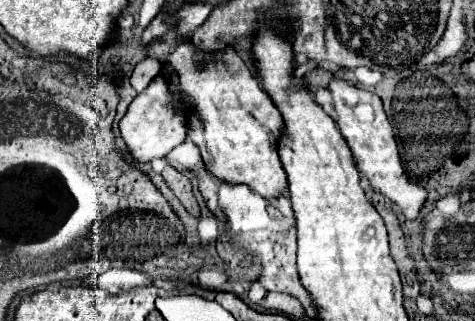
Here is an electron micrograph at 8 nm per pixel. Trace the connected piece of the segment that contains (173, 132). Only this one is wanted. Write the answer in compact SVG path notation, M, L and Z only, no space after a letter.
M158 76L150 82L150 86L142 94L138 94L132 100L126 116L120 120L120 136L136 162L150 162L154 158L164 158L170 150L174 150L178 144L184 142L186 138L184 120L186 116L182 116L178 102L168 92L168 82L162 76Z

